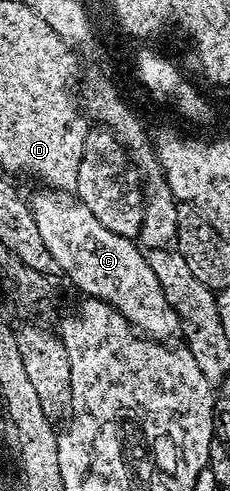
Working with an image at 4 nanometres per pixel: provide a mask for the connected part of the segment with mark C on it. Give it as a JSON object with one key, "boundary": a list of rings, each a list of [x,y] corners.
{"boundary":[[[47,195],[51,196],[30,197],[29,205],[38,233],[64,277],[71,279],[84,292],[84,297],[103,300],[122,316],[168,316],[168,320],[152,322],[150,335],[163,342],[170,341],[170,336],[180,331],[179,318],[173,306],[169,306],[161,282],[157,282],[157,274],[149,270],[140,245],[134,239],[127,239],[101,226],[89,207],[74,195]]]}

